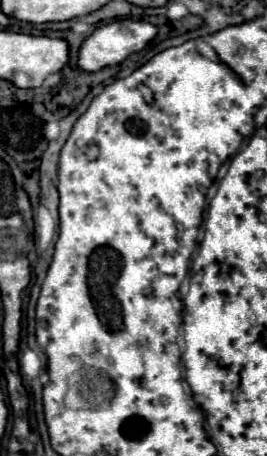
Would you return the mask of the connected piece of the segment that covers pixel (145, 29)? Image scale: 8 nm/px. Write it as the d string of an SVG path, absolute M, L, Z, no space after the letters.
M122 18L122 20L116 20L116 22L110 22L106 26L100 26L92 32L92 36L88 36L80 48L80 54L78 54L78 66L86 72L98 72L102 68L108 68L108 66L118 66L120 62L124 62L130 54L136 54L140 52L142 48L146 48L154 38L158 36L158 28L150 22L142 22L142 20L128 20L128 18Z

